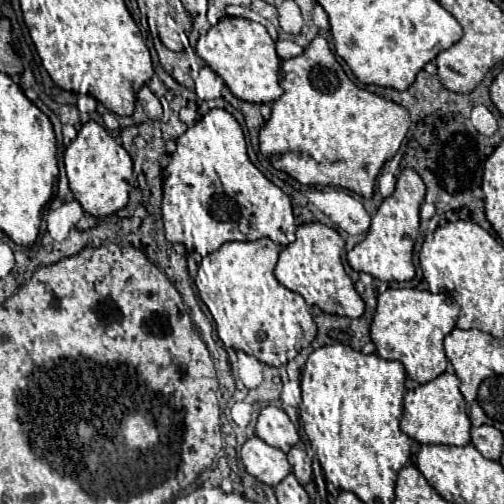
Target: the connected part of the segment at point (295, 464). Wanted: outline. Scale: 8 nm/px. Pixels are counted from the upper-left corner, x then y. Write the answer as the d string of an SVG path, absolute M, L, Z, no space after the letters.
M291 447L291 451L287 453L289 457L289 463L293 467L293 473L297 475L299 483L307 483L311 479L311 459L307 457L307 453L299 447Z

